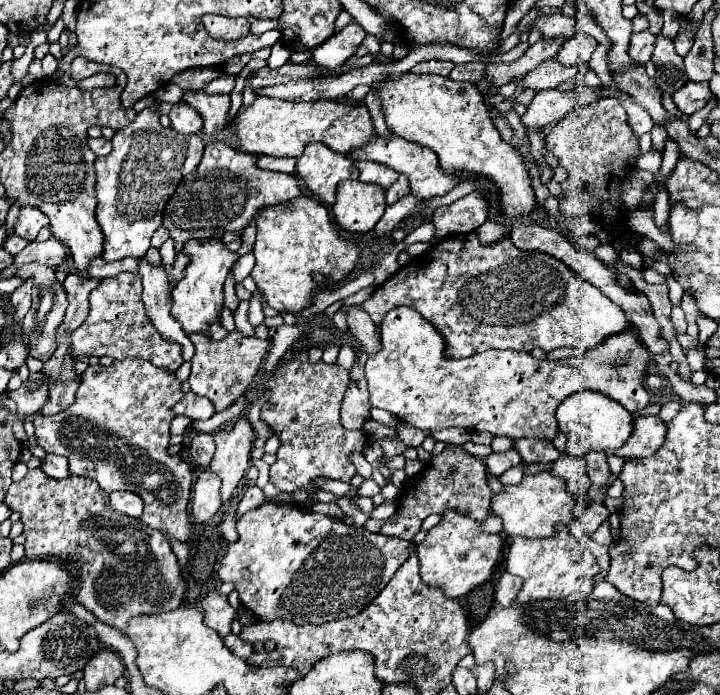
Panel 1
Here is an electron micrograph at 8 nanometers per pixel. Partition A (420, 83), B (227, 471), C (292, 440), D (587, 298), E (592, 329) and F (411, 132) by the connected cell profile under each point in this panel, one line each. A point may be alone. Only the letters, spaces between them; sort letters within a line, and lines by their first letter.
A F
B
C
D E

